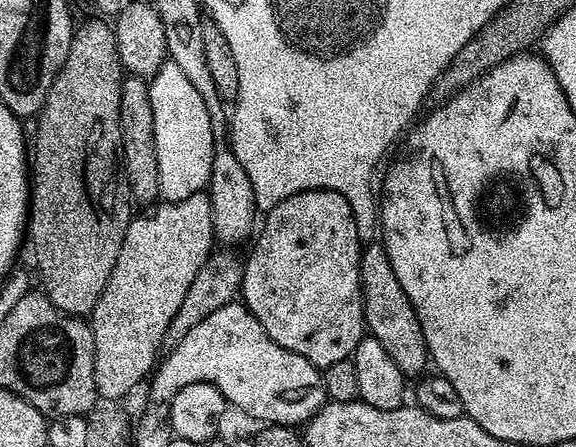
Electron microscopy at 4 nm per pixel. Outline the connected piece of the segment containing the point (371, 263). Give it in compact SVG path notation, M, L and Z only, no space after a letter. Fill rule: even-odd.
M382 244L362 247L359 255L359 283L363 289L366 333L381 340L385 352L393 356L393 361L397 368L401 368L404 376L411 380L418 379L428 369L426 366L429 366L425 332L421 332L421 320L417 320L417 312L413 304L409 304L409 296L405 296L405 288L401 288L397 272L393 272L393 264L389 262L389 256Z

